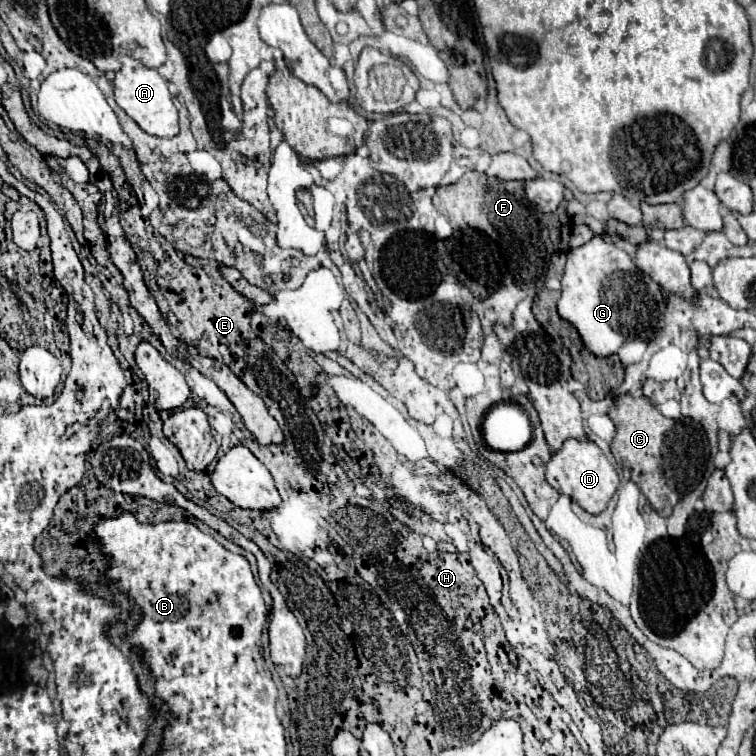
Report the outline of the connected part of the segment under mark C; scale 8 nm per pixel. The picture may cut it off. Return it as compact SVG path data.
M622 394L618 398L614 398L614 406L610 408L610 418L616 424L616 436L610 444L612 454L616 458L618 464L628 466L630 468L630 478L634 484L638 484L638 488L642 490L642 494L648 498L650 506L660 514L660 516L670 516L672 508L678 504L681 496L678 496L676 490L670 490L666 486L666 479L662 469L662 444L666 433L672 430L675 421L664 418L658 408L654 408L650 404L648 398L634 398L630 394Z

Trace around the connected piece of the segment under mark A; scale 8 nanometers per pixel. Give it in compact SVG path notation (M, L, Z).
M122 56L122 68L114 78L114 96L118 106L146 132L160 138L174 138L178 134L178 110L174 106L172 94L168 90L168 82L154 70L146 68L142 62Z

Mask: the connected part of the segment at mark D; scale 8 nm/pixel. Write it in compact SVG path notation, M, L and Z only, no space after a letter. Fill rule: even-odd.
M572 438L566 440L562 450L550 458L546 466L546 480L560 494L566 494L568 498L578 502L588 514L604 512L604 508L608 506L608 502L620 486L620 478L614 466L608 462L608 458L602 454L602 450L590 440L578 442Z

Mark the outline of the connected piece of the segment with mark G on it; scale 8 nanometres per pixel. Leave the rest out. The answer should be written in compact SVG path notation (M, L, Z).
M594 236L588 244L568 250L558 314L578 330L584 346L594 356L612 356L626 340L648 336L658 326L662 308L662 288L640 272L632 258L616 244Z

